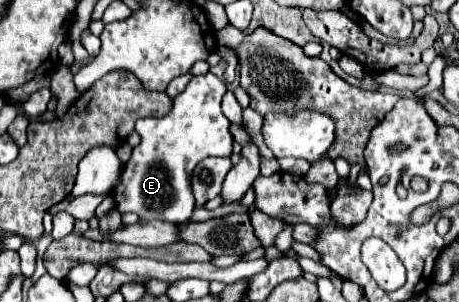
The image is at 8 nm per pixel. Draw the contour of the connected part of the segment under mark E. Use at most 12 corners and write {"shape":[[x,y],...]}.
{"shape":[[194,76],[140,118],[114,186],[120,214],[190,222],[190,176],[234,138],[226,84]]}

